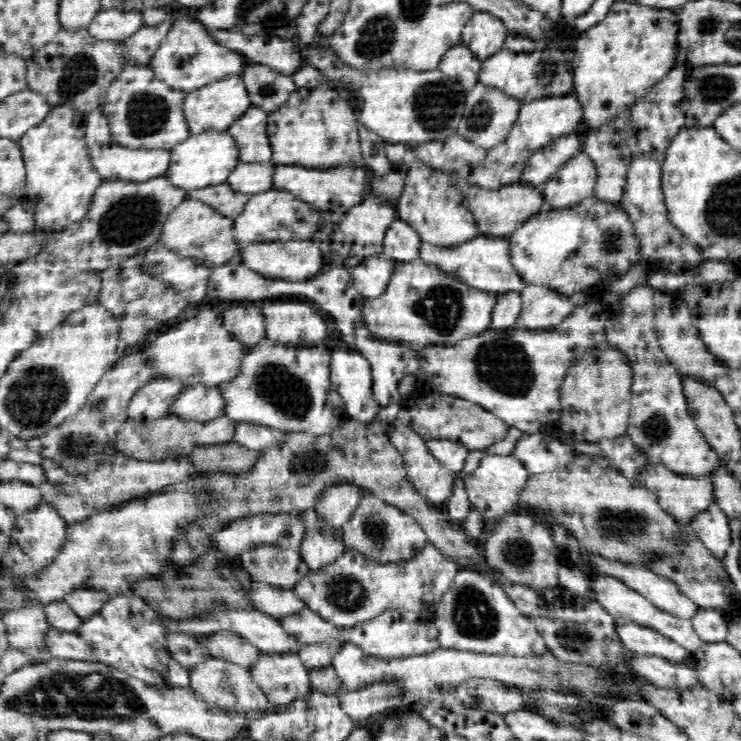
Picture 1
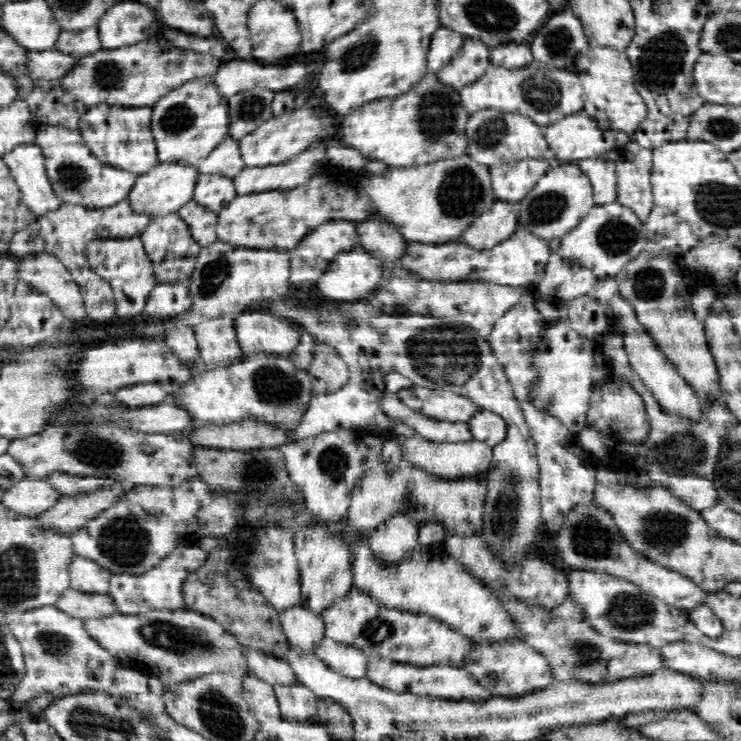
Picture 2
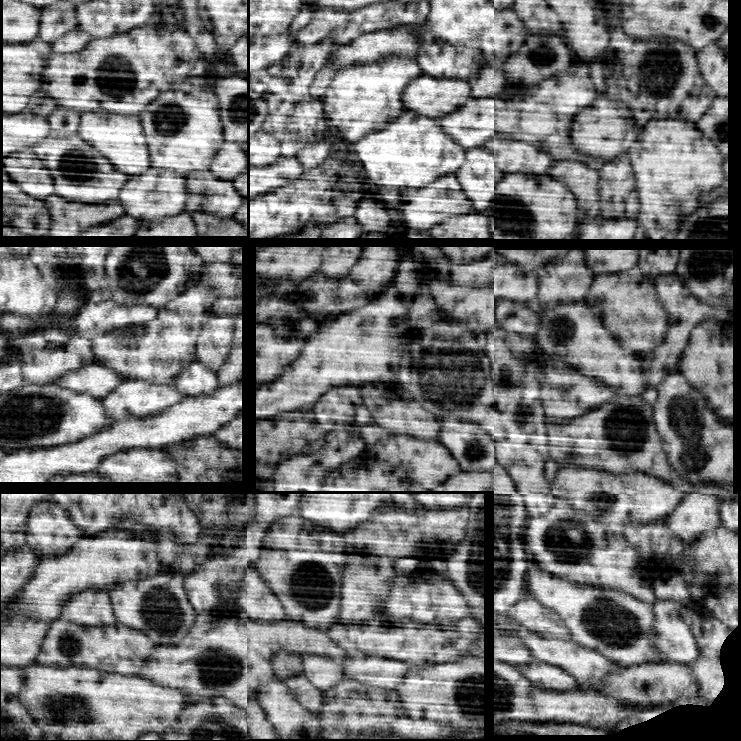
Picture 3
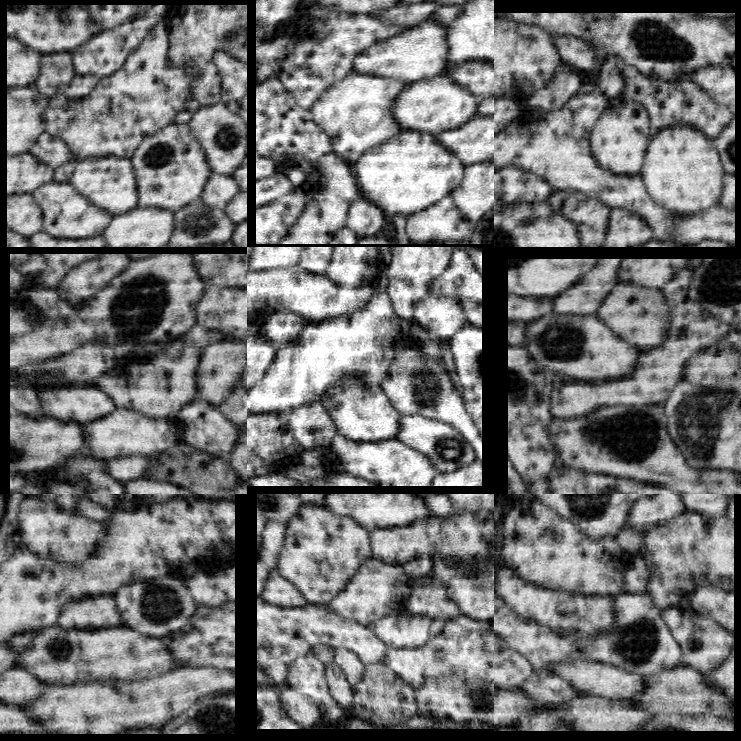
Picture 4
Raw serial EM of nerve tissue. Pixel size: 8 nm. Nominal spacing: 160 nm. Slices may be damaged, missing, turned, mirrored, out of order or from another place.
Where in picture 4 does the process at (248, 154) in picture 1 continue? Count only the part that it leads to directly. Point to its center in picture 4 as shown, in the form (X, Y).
(221, 189)

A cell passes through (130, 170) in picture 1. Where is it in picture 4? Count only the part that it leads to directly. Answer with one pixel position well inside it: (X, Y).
(67, 214)

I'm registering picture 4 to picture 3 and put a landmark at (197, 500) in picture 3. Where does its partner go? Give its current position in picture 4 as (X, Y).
(180, 494)

